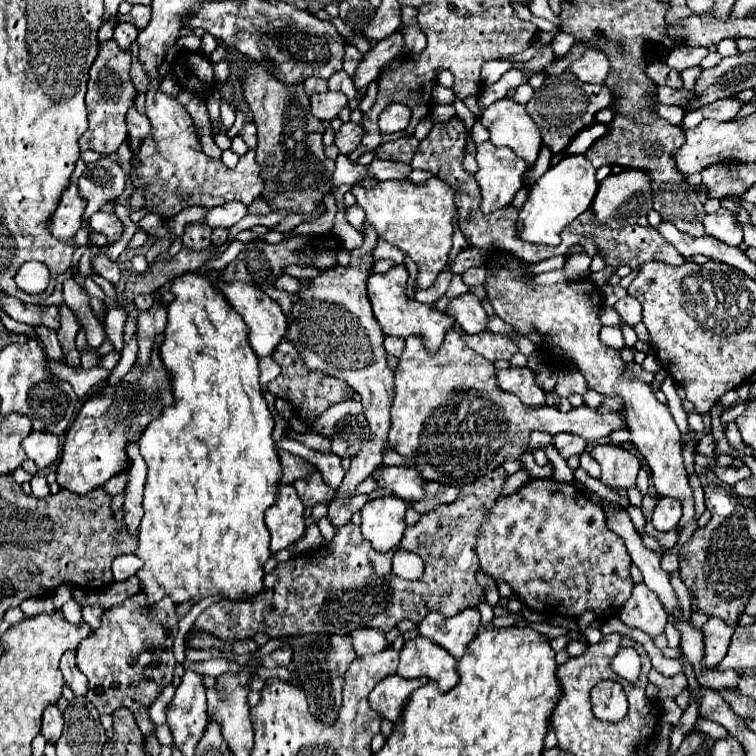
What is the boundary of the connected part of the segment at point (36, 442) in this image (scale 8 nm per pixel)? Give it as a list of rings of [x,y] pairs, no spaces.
[[[32,431],[22,441],[22,447],[24,447],[28,459],[32,459],[38,469],[50,467],[52,463],[58,461],[58,455],[60,455],[60,439],[52,433]]]

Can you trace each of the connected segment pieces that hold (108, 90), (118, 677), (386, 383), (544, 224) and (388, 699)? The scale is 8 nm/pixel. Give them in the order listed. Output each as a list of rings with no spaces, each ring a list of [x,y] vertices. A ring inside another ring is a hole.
[[[114,39],[100,43],[100,53],[90,69],[90,81],[88,81],[88,91],[85,96],[88,111],[88,121],[90,127],[86,133],[80,137],[80,149],[92,149],[102,155],[116,153],[122,141],[126,139],[126,111],[134,103],[132,99],[136,97],[136,89],[130,81],[130,51],[122,51]]]
[[[170,597],[146,611],[128,607],[108,609],[102,617],[100,629],[76,649],[76,665],[88,677],[86,699],[94,703],[98,713],[108,715],[120,707],[126,707],[132,713],[140,707],[150,707],[162,689],[174,679],[176,659],[172,655],[172,643],[176,635],[178,613]]]
[[[366,225],[364,243],[350,251],[350,265],[332,265],[324,269],[318,277],[302,279],[302,289],[296,293],[298,301],[290,309],[290,323],[284,335],[286,341],[294,343],[304,359],[304,365],[312,371],[324,371],[334,379],[348,383],[358,395],[362,395],[364,415],[372,431],[372,439],[364,443],[360,453],[352,459],[352,467],[346,473],[342,485],[338,487],[338,499],[354,495],[358,483],[362,483],[380,463],[382,451],[388,439],[390,427],[390,407],[394,399],[394,373],[386,363],[384,333],[372,315],[372,305],[366,293],[366,281],[374,267],[374,247],[378,235]]]
[[[566,155],[556,165],[552,165],[536,183],[530,185],[528,199],[518,215],[520,237],[530,243],[558,245],[560,231],[590,207],[596,191],[598,181],[592,163],[584,155]]]
[[[400,675],[386,677],[370,693],[370,707],[374,711],[378,711],[382,719],[396,723],[402,715],[402,709],[408,701],[410,693],[426,683],[428,683],[428,679],[424,679],[424,677],[418,677],[418,679],[404,679]]]

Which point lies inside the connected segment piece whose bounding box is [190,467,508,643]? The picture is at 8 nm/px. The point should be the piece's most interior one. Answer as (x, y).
(345, 585)

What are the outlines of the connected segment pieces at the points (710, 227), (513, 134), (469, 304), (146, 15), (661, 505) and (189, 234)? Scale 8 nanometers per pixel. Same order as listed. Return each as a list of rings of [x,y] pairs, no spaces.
[[[718,209],[716,213],[706,215],[702,225],[710,237],[716,237],[726,245],[738,247],[742,243],[742,227],[736,225],[736,217],[726,209]]]
[[[506,97],[506,99],[500,99],[500,101],[496,101],[494,105],[490,105],[490,107],[484,111],[484,115],[482,115],[480,121],[482,121],[484,127],[490,131],[490,141],[492,141],[496,147],[506,145],[506,147],[510,147],[520,159],[526,161],[526,173],[524,173],[524,177],[526,177],[528,171],[534,167],[536,157],[538,157],[538,151],[540,151],[540,147],[542,147],[542,143],[540,143],[540,129],[538,129],[536,123],[530,119],[530,115],[526,113],[526,109]]]
[[[464,293],[454,297],[448,307],[446,315],[454,317],[456,323],[466,331],[466,333],[480,333],[486,329],[486,311],[480,305],[480,299],[472,293]]]
[[[134,5],[130,13],[118,15],[118,21],[132,23],[138,29],[144,29],[148,25],[148,19],[150,19],[150,7],[144,7],[144,5]]]
[[[672,497],[658,499],[654,511],[652,511],[652,525],[656,531],[670,531],[678,525],[682,517],[682,503]]]
[[[202,223],[188,225],[182,235],[182,249],[190,249],[190,251],[206,249],[210,245],[210,233],[212,229],[202,227]]]

